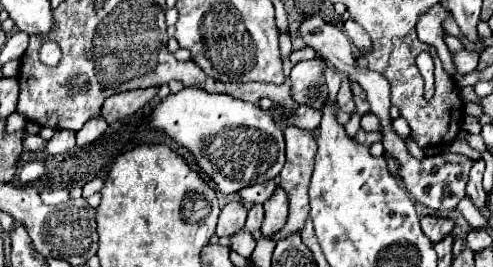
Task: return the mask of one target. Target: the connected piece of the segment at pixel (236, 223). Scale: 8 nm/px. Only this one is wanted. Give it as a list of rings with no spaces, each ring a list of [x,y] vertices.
[[[232,201],[228,203],[218,217],[218,225],[216,225],[216,235],[224,237],[224,235],[232,235],[238,229],[242,229],[246,223],[246,207],[240,201]]]

